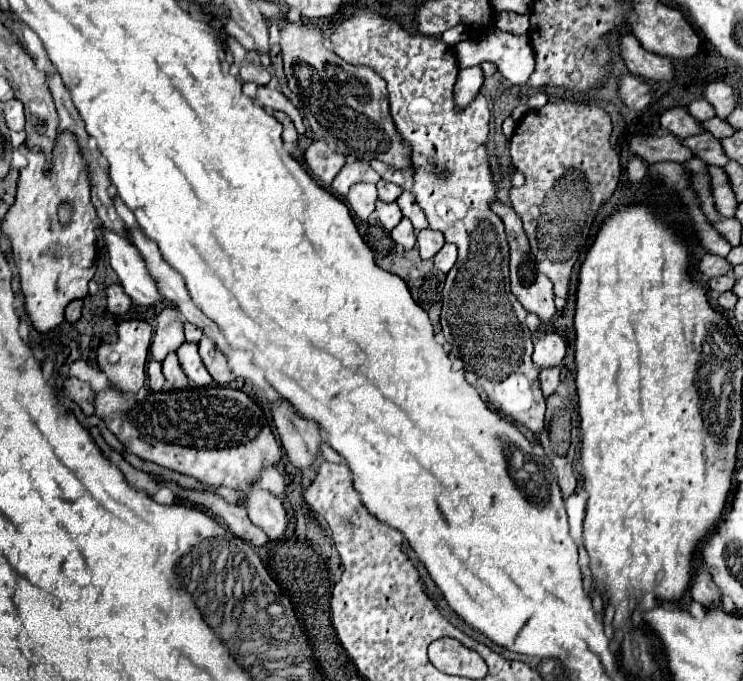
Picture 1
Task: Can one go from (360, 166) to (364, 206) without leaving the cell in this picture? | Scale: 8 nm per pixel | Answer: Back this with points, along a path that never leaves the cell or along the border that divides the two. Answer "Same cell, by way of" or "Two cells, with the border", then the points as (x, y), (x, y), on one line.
Two cells, with the border (344, 199), (346, 198), (348, 191), (355, 184), (361, 182), (376, 184)

